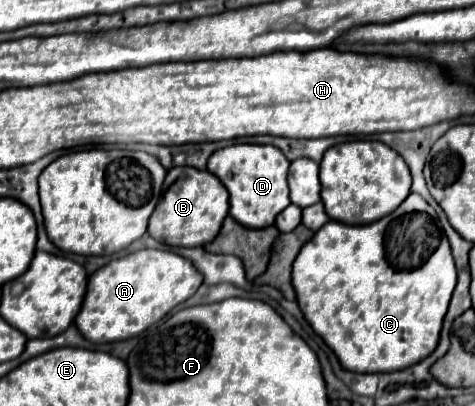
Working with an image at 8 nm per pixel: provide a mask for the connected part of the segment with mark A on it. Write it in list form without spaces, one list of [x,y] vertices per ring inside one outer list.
[[[138,250],[112,260],[88,278],[86,296],[74,326],[90,342],[118,342],[138,336],[166,316],[174,306],[188,300],[202,284],[202,274],[186,258],[168,250]]]

